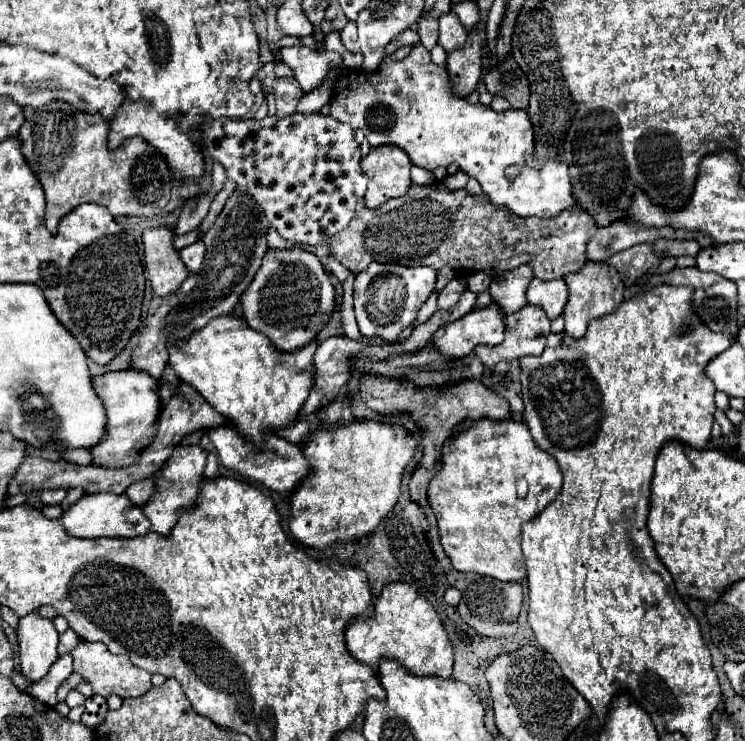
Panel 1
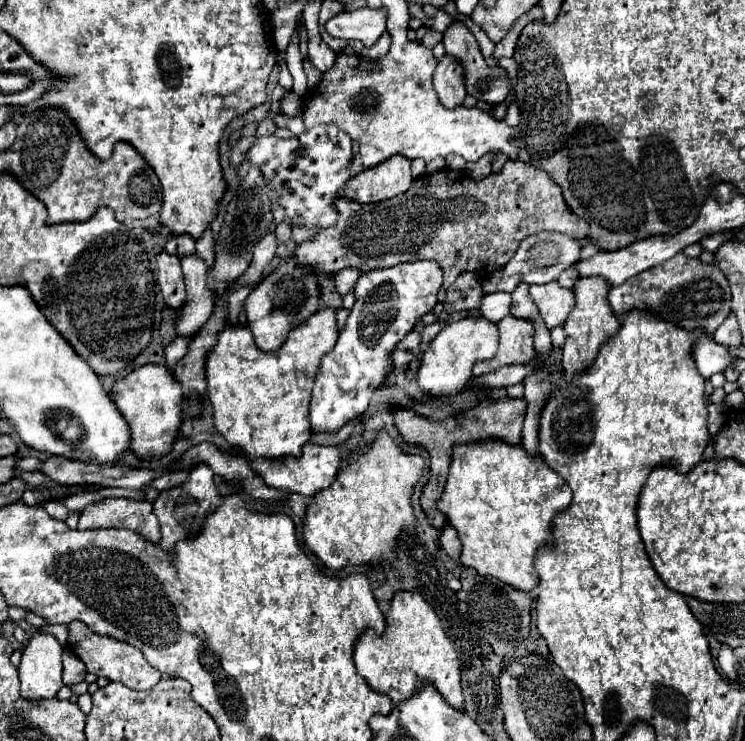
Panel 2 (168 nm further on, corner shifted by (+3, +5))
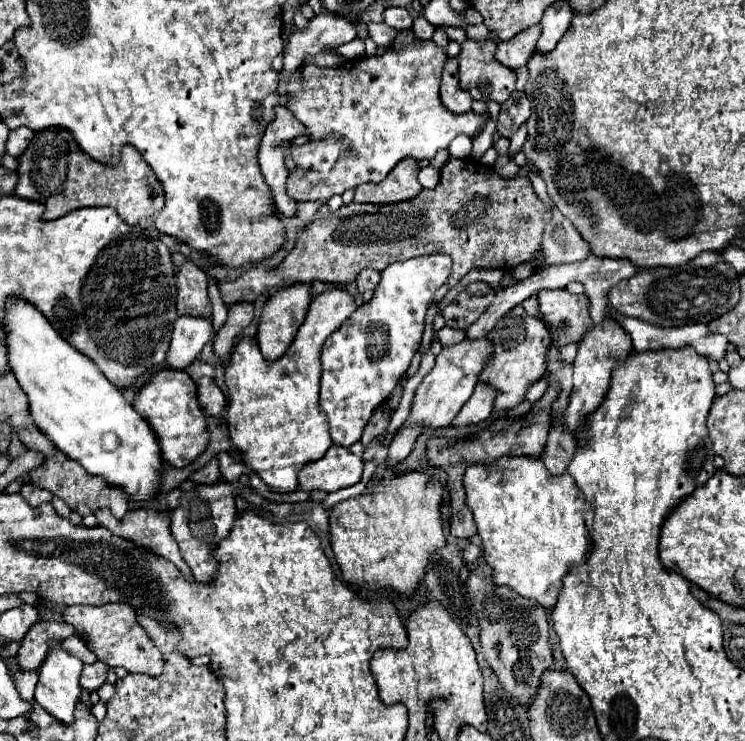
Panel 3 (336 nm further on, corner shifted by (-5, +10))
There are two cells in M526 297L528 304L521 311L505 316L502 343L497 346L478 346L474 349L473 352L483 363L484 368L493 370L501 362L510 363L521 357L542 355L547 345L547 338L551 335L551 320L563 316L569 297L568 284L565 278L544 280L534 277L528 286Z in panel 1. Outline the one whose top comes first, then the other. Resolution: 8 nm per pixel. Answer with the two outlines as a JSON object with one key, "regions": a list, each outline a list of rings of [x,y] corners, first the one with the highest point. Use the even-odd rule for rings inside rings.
{"regions":[[[[534,277],[526,297],[528,304],[540,307],[547,319],[553,320],[563,316],[569,297],[568,284],[565,278],[544,280]]],[[[527,304],[521,311],[505,316],[504,339],[500,345],[478,346],[473,352],[478,356],[478,360],[483,363],[484,368],[493,370],[501,362],[510,363],[521,357],[542,355],[550,335],[551,320],[547,319],[546,313],[538,306]]]]}

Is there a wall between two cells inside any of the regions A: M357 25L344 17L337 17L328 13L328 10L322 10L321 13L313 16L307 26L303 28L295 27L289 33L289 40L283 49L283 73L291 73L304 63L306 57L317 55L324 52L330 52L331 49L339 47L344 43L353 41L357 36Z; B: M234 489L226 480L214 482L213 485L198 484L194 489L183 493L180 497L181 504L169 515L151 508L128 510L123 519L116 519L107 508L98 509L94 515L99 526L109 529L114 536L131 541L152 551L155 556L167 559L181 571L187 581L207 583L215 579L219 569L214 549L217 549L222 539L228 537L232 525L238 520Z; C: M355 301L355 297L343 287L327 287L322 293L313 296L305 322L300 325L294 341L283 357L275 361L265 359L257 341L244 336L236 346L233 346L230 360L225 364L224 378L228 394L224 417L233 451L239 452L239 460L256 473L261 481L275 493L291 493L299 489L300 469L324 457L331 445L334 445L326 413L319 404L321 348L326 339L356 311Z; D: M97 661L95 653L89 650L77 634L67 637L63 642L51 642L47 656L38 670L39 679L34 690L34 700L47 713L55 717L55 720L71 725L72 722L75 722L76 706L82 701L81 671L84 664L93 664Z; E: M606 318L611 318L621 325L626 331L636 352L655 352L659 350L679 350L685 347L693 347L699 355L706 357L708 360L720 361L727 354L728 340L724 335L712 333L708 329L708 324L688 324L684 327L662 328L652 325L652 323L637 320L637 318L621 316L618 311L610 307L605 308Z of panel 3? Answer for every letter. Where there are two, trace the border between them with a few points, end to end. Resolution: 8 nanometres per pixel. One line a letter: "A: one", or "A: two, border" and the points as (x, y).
A: one
B: two, border (169, 515), (169, 529), (172, 537), (182, 559), (196, 581)
C: one
D: two, border (61, 642), (60, 646), (76, 656), (83, 664)
E: one

